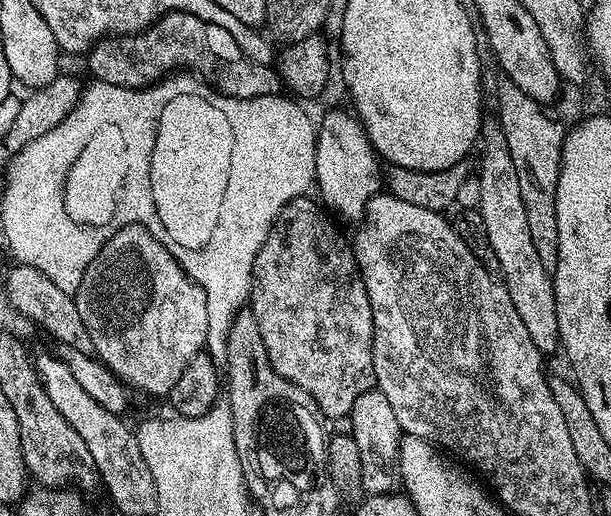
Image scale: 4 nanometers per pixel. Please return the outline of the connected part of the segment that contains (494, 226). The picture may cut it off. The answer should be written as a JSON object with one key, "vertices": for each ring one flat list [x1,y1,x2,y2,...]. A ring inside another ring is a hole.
{"vertices":[[486,116,482,120,479,145,480,148,485,148,481,153,479,174,480,211,483,223,487,223,491,247,495,247,495,259,499,259,501,264,500,280,511,295,511,303,515,303,515,311,519,311,519,319,523,319,523,327,527,327,527,335,531,335,535,347,539,347,543,355,558,352,561,336,559,319,555,315,553,278,551,271,543,267,539,251,535,251,535,239,531,239,531,227,527,211,523,207,523,195,519,191,519,174,515,171,515,159,511,159,507,139,496,116]]}

